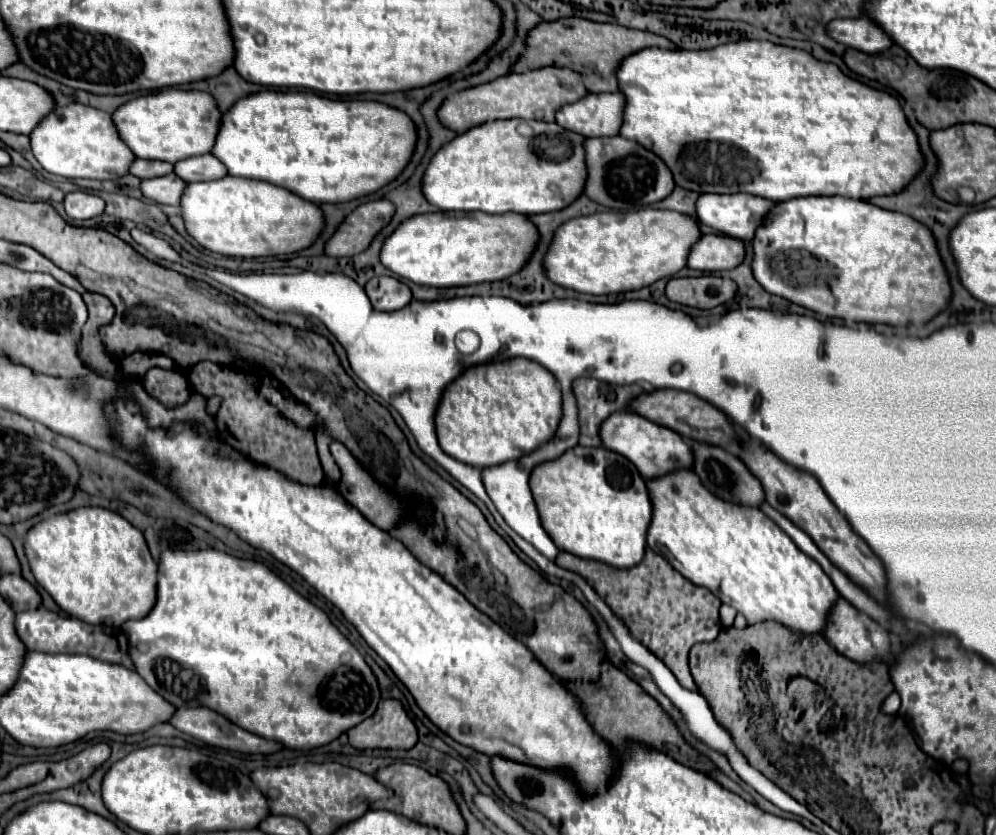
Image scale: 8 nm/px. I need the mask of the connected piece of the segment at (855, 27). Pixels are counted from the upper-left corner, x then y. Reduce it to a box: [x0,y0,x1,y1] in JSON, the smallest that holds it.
[827,18,891,52]

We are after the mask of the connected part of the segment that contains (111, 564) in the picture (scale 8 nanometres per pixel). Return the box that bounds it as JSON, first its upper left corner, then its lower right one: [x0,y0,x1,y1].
[23,506,157,624]

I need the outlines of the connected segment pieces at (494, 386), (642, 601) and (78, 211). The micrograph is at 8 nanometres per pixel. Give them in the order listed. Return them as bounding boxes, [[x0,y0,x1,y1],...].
[[435,358,561,468],[555,548,721,690],[65,192,105,220]]

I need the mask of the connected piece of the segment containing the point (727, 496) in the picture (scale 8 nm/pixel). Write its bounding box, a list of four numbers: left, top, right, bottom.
[691,442,765,508]

